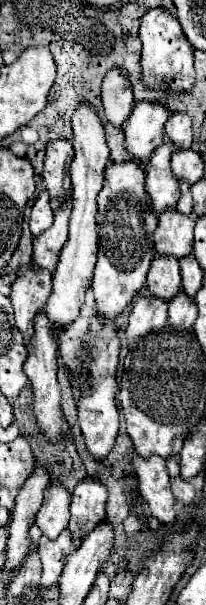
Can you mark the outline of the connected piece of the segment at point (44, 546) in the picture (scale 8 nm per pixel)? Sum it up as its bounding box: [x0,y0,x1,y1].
[38,530,76,586]

